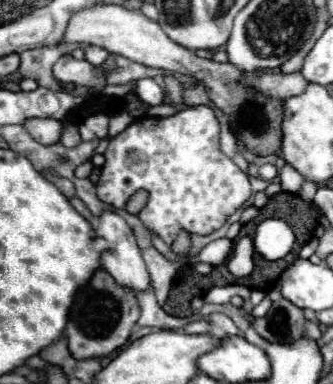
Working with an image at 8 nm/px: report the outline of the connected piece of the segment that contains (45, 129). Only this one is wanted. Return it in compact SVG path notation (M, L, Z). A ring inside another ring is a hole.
M28 118L22 124L40 144L56 144L62 136L62 122L52 118Z

